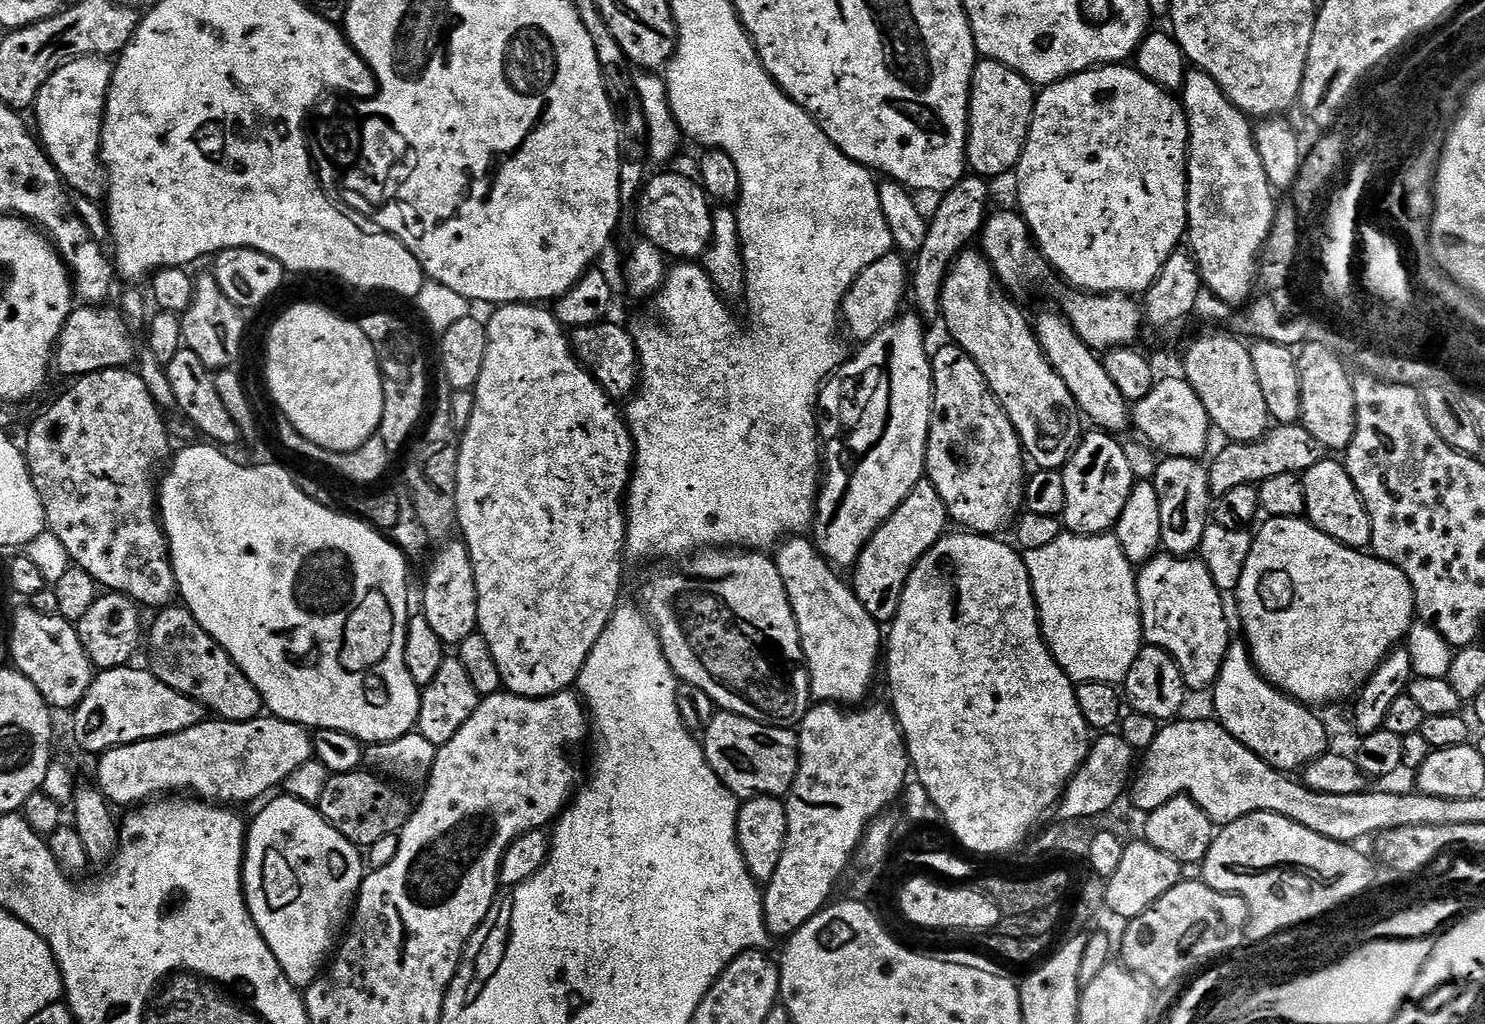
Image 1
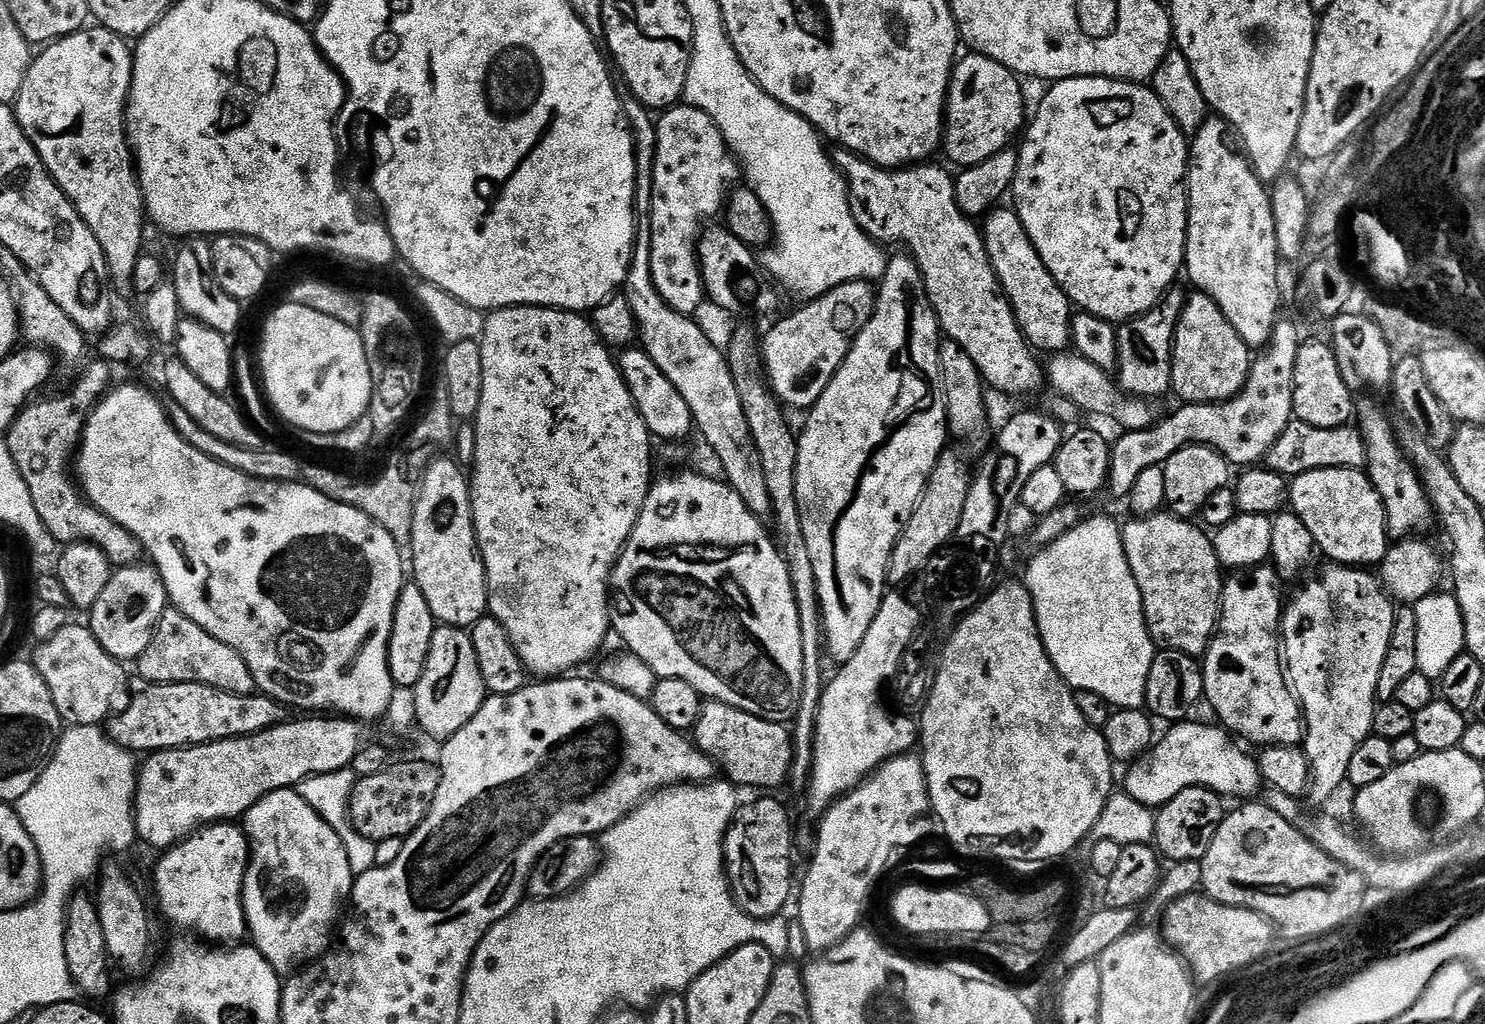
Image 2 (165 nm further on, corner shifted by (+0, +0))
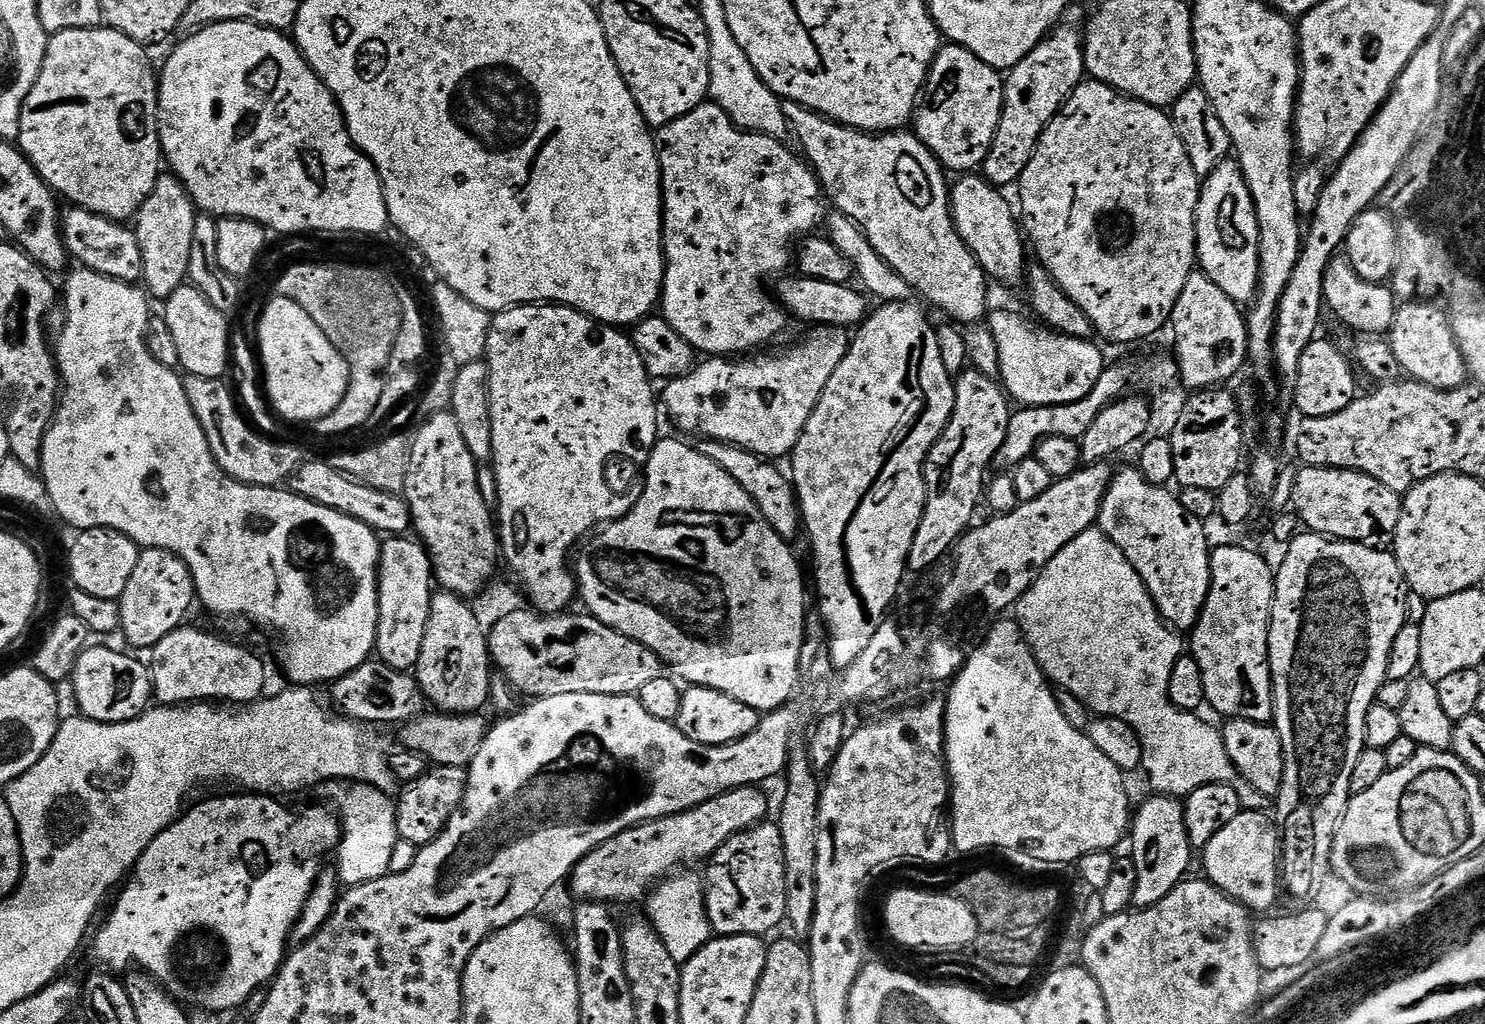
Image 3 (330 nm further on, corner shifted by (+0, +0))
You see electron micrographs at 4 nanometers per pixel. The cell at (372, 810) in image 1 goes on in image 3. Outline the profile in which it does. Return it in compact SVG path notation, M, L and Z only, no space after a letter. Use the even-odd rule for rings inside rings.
M443 766L429 767L418 778L407 781L400 792L400 797L395 797L396 825L400 839L406 842L414 842L417 846L423 846L434 842L438 834L448 825L448 819L454 814L454 810L460 807L468 773L462 768L446 768Z

